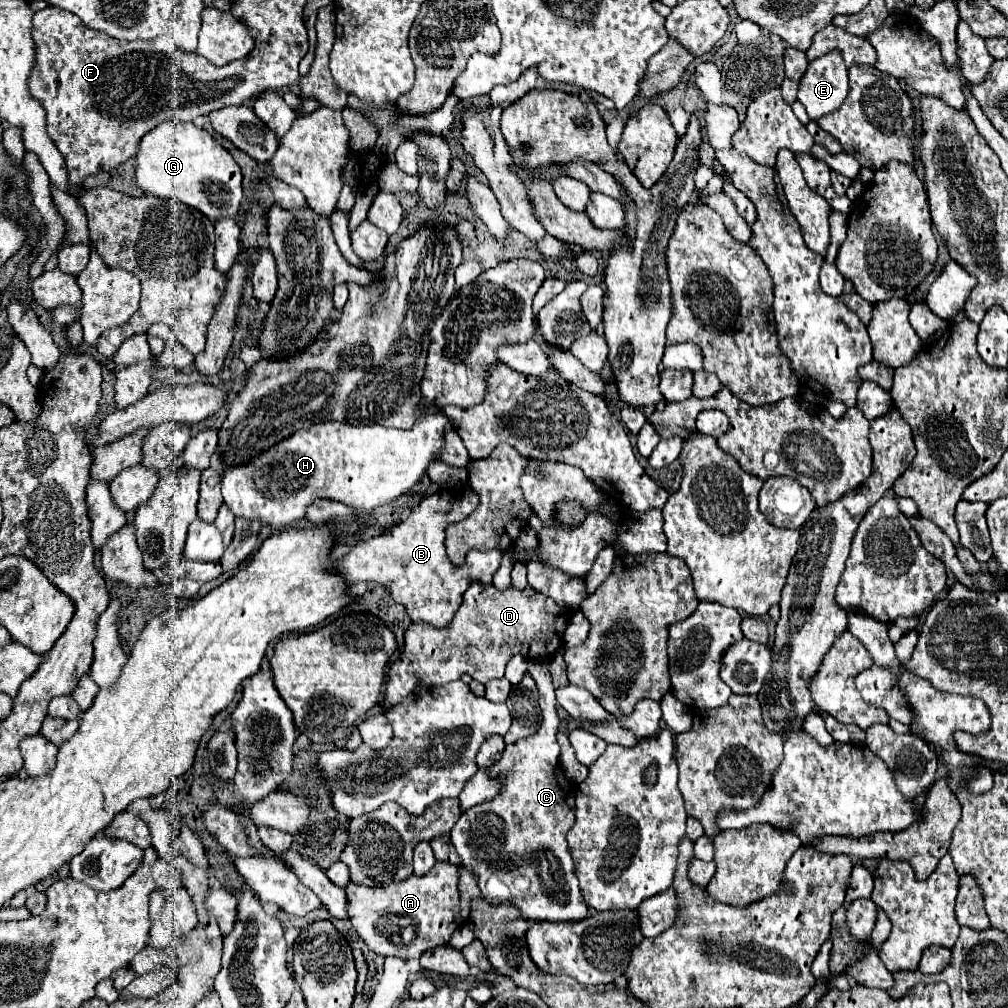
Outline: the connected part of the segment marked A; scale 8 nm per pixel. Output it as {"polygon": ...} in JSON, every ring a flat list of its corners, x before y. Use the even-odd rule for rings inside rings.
{"polygon":[[436,863,422,877,410,875,386,887,364,887,350,881,346,885,346,897,352,927,374,953,384,957,420,959,428,949,448,945,448,939,462,923,458,867,448,863]]}

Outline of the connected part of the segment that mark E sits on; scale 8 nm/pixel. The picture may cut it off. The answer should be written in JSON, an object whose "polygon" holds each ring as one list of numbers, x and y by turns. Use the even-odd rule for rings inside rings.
{"polygon":[[832,51,828,55,822,55,822,57,810,61,806,75,800,79,798,101,806,107,812,121,818,121,820,117,840,109,846,95,848,95,848,67,846,67,840,51]]}

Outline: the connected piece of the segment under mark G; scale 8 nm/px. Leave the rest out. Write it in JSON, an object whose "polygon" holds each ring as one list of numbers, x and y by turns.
{"polygon":[[170,119,150,131,136,155,136,185,156,197,178,199,204,213,212,223,220,217,236,219,242,205,242,171,232,155,194,123]]}

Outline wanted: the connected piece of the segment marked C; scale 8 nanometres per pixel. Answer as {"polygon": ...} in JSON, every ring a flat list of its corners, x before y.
{"polygon":[[528,663,528,673,540,691,542,725,536,735,514,745,506,745,502,759,488,767,490,777,500,777,504,793,466,811,450,831,462,865,478,877,478,887,488,903,514,903,530,921,576,923,592,915,584,903,574,861,566,847,566,831,574,825,576,787,566,781,560,769,560,747,556,733,560,729,554,685,546,663]]}

